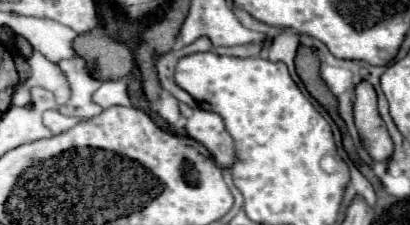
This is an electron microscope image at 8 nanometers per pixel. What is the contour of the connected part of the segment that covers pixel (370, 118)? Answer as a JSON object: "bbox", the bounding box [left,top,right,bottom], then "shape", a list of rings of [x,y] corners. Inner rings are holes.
{"bbox":[354,82,394,160],"shape":[[[360,82],[356,86],[354,120],[362,140],[362,146],[372,160],[388,160],[394,152],[392,138],[378,114],[378,96],[370,82]]]}

